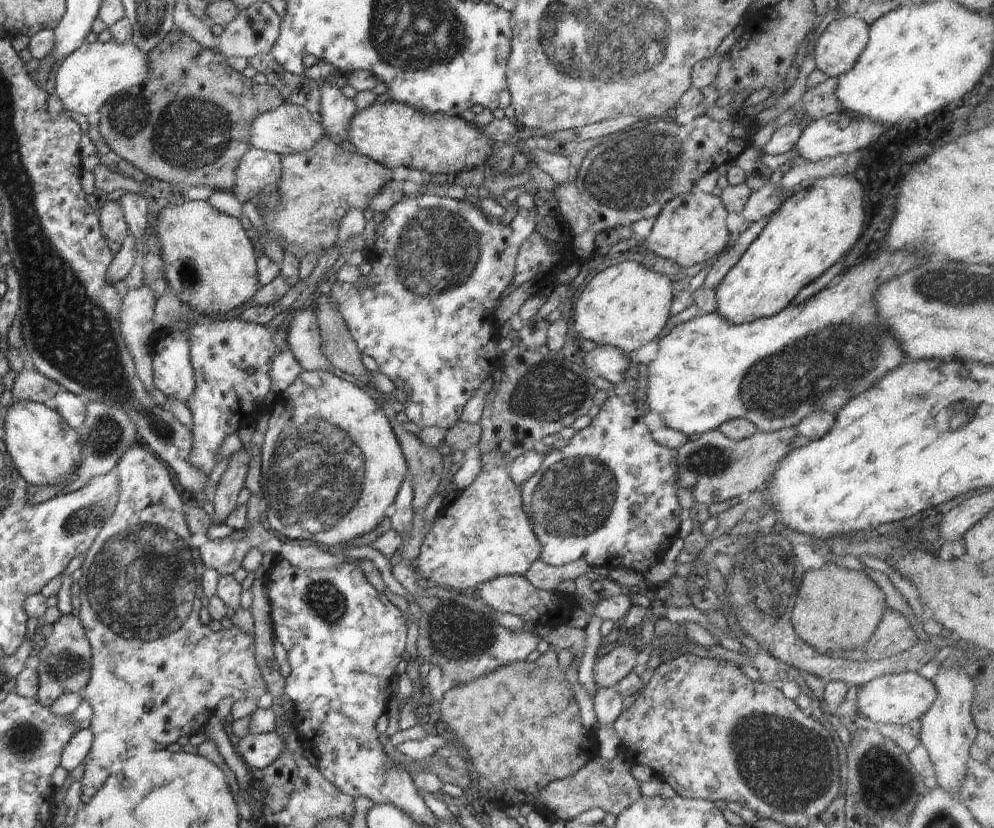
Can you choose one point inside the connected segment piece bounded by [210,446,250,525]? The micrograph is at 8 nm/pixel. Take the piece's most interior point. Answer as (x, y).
(232, 480)

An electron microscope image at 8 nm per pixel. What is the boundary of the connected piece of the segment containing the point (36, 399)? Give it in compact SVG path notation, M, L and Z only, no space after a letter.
M22 370L17 374L11 390L12 402L32 401L33 403L52 403L58 392L59 384L46 378L35 370Z

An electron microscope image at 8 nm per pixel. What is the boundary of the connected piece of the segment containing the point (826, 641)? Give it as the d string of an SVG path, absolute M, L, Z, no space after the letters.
M828 561L823 567L803 574L791 612L796 634L822 654L862 648L878 628L886 611L884 591L862 571L839 567Z

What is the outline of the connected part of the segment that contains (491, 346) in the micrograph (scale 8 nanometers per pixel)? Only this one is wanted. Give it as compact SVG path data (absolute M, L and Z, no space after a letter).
M425 194L404 195L398 203L384 213L383 220L376 225L374 249L365 250L366 260L372 265L371 273L368 275L368 280L370 280L368 286L360 290L358 287L340 282L338 279L332 281L331 295L337 302L338 311L340 311L350 336L354 339L359 351L361 354L372 356L380 368L379 372L386 374L394 382L395 388L400 388L406 392L408 403L404 404L404 414L408 416L410 422L414 422L421 429L426 428L426 426L440 426L447 431L460 422L460 415L466 402L474 396L476 390L482 386L482 382L491 375L495 366L501 363L502 358L496 355L496 347L501 333L500 326L495 322L494 314L505 298L506 288L513 283L515 260L520 245L536 228L535 215L535 213L527 211L521 206L513 221L509 222L508 225L502 225L499 220L490 220L478 206L465 200Z

